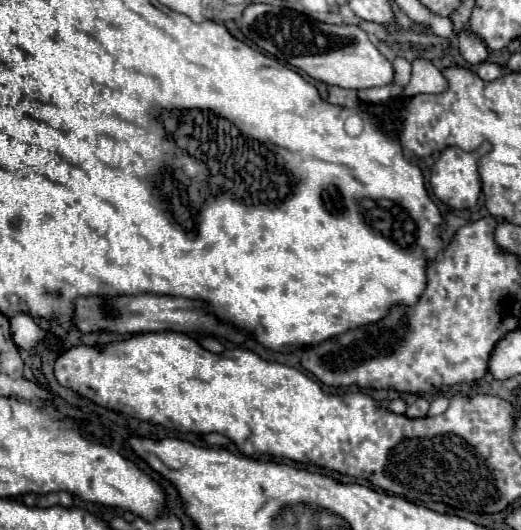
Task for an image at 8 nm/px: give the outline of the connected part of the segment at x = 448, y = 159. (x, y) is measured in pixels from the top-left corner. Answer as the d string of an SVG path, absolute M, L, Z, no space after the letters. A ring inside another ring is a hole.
M446 148L432 166L430 186L438 200L454 210L476 206L482 182L476 166L478 154L460 148Z

